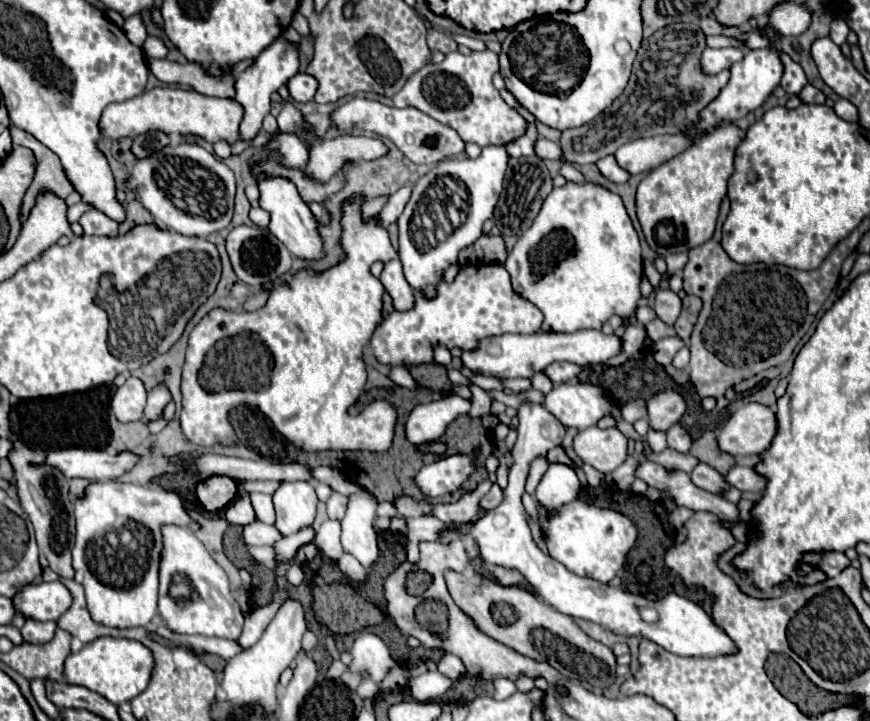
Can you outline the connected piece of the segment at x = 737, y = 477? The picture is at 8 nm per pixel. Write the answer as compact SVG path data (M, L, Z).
M734 466L724 478L730 486L736 486L742 492L762 492L766 488L766 480L762 480L762 476L754 472L754 468Z

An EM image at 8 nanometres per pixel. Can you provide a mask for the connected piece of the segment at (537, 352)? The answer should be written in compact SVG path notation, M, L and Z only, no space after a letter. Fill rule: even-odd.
M582 330L574 334L554 334L554 332L536 332L536 334L502 334L480 340L476 350L462 352L462 364L474 374L494 376L494 378L532 378L536 372L544 370L552 362L572 362L572 364L598 364L620 350L620 338L614 334L602 334L600 330Z

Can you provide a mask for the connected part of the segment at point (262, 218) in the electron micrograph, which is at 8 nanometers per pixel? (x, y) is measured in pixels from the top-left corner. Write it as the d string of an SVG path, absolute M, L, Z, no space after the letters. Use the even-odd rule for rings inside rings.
M252 208L250 210L250 220L258 226L258 228L266 228L268 226L268 212L262 210L262 208Z

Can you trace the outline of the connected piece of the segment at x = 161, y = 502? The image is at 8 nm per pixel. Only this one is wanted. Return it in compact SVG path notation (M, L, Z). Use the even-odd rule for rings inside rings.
M92 482L84 496L74 502L76 508L76 544L72 548L74 570L82 574L88 610L92 618L106 626L130 628L146 626L158 612L158 562L160 562L160 526L178 524L190 530L198 526L184 512L178 494L152 486L128 482ZM130 530L130 546L124 546L120 532Z

